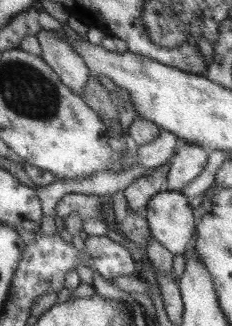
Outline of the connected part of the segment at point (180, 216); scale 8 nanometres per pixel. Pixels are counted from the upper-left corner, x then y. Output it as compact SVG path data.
M161 190L146 206L145 216L152 237L169 252L183 255L193 246L198 214L183 192Z

